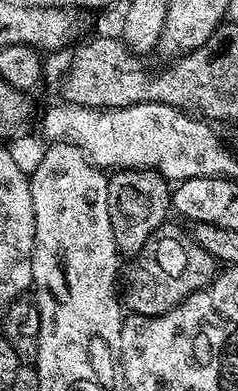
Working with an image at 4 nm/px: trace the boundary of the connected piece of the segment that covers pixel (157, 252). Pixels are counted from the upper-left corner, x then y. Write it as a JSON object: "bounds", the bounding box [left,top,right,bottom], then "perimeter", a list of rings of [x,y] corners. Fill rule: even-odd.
{"bounds":[125,222,217,316],"perimeter":[[[174,222],[162,224],[149,238],[147,247],[134,257],[132,264],[135,265],[125,272],[125,304],[137,316],[164,316],[182,300],[207,287],[217,275],[215,257],[209,254],[209,250],[201,250],[194,235],[190,231],[182,232]]]}

